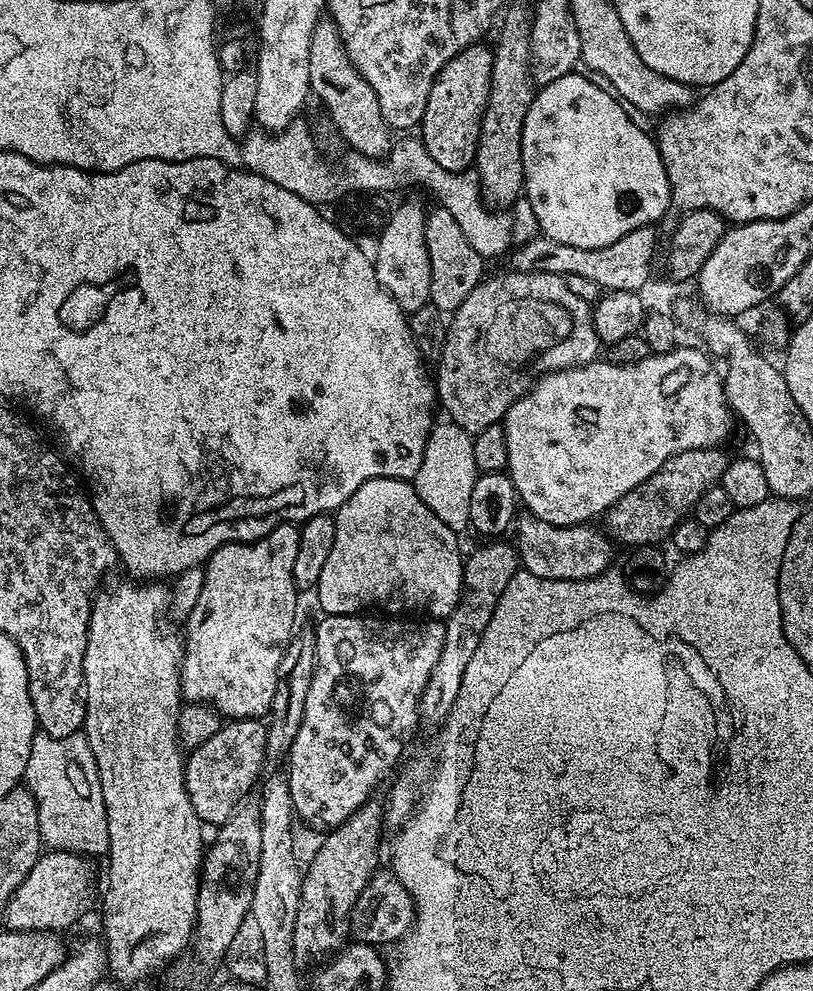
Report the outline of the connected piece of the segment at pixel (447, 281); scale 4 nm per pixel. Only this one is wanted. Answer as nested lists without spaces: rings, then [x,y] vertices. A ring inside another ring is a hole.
[[[441,206],[434,208],[427,213],[425,221],[426,250],[429,251],[430,260],[429,301],[443,314],[451,314],[458,306],[462,306],[462,302],[466,302],[466,298],[470,298],[470,290],[474,290],[485,279],[486,260],[467,242],[457,219],[449,210]]]

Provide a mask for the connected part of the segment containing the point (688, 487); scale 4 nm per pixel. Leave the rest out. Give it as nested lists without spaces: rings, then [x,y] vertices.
[[[720,446],[682,450],[682,454],[674,454],[674,458],[662,462],[660,469],[650,474],[650,478],[646,478],[642,486],[634,486],[630,494],[626,494],[614,507],[604,513],[603,531],[607,532],[617,545],[663,545],[671,537],[678,522],[687,520],[693,515],[698,498],[706,490],[719,485],[729,461],[729,457],[724,456],[724,450]]]

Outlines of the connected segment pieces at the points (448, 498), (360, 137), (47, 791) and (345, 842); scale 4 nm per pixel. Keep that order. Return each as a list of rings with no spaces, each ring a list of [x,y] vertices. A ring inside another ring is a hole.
[[[451,422],[433,423],[432,432],[422,454],[422,466],[418,466],[414,477],[414,487],[418,498],[426,502],[426,506],[450,530],[463,534],[470,528],[470,494],[474,491],[477,478],[476,463],[474,462],[473,433],[462,430]]]
[[[321,19],[314,26],[314,34],[310,38],[310,92],[324,103],[328,116],[340,136],[349,145],[351,151],[360,153],[370,160],[383,160],[392,149],[393,133],[382,118],[382,106],[378,106],[378,94],[374,94],[370,82],[358,74],[352,65],[350,54],[346,54],[346,46],[340,33],[331,19]]]
[[[37,734],[32,740],[30,762],[24,771],[26,786],[36,799],[41,841],[57,852],[78,852],[89,858],[103,857],[110,834],[98,766],[83,734],[54,738]]]
[[[373,798],[346,822],[327,833],[320,849],[312,856],[308,870],[303,873],[300,905],[293,928],[293,950],[296,963],[305,966],[311,960],[323,961],[349,943],[352,930],[352,911],[358,894],[377,871],[376,859],[380,856],[380,831],[385,831],[385,805]],[[324,956],[324,957],[323,957]]]

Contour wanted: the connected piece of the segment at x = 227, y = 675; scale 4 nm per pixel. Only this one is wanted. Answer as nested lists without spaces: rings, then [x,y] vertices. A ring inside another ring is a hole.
[[[295,523],[279,524],[278,527],[270,530],[258,540],[238,544],[221,544],[220,549],[208,557],[203,565],[202,594],[198,594],[198,602],[194,602],[194,610],[190,610],[186,617],[188,636],[186,632],[183,637],[184,659],[180,662],[180,691],[185,701],[211,704],[220,713],[221,717],[228,720],[254,720],[267,717],[271,713],[274,694],[276,693],[276,683],[278,682],[278,666],[286,654],[288,645],[294,639],[292,627],[296,624],[296,595],[298,595],[298,589],[292,575],[294,574],[294,558],[298,554],[299,537],[300,529]]]

